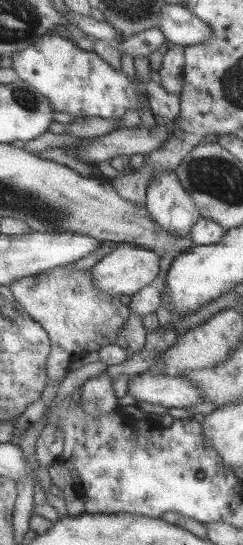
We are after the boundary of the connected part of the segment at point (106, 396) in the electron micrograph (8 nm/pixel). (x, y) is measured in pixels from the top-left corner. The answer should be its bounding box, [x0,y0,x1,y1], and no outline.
[80,371,121,416]

